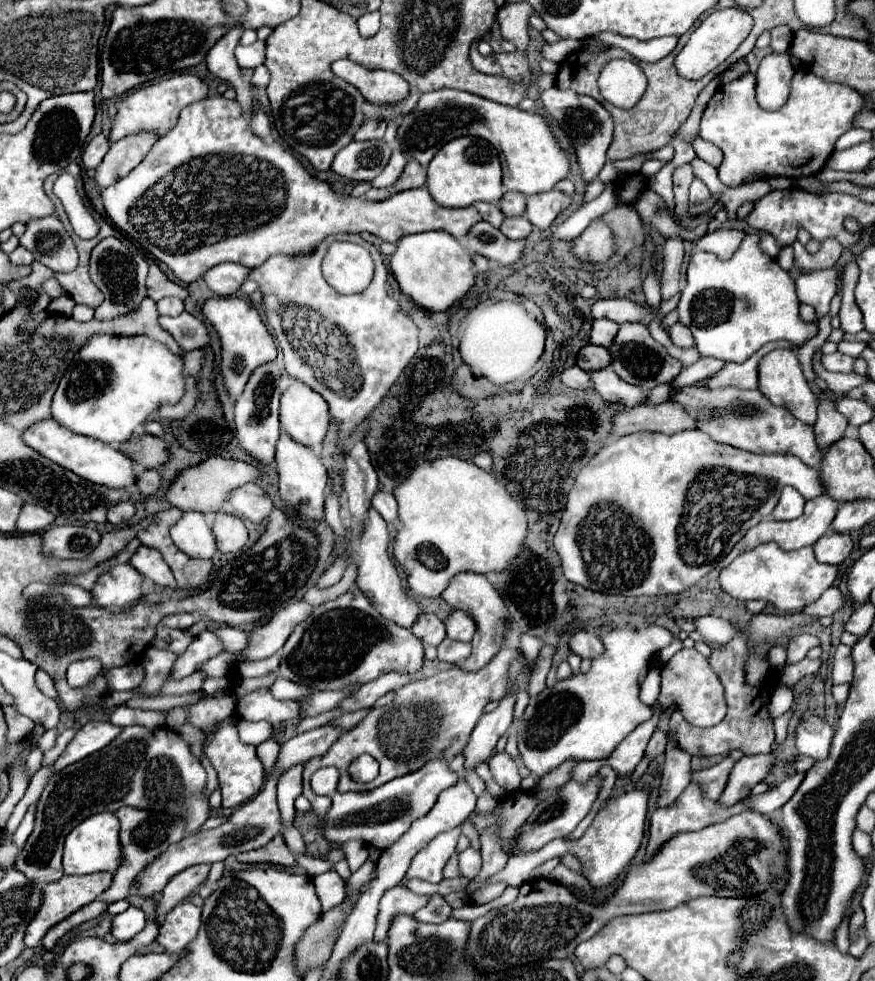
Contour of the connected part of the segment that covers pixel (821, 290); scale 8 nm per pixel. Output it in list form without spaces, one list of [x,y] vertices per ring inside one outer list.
[[[835,266],[825,268],[825,270],[815,270],[805,276],[799,276],[795,280],[797,286],[797,296],[801,302],[815,306],[817,318],[825,316],[829,312],[829,302],[837,292],[837,282],[839,282],[839,270]]]

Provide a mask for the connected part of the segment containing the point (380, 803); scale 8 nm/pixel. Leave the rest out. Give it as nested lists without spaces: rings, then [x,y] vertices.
[[[431,758],[427,764],[407,776],[399,776],[383,788],[375,788],[371,792],[333,792],[331,794],[331,808],[325,818],[325,834],[329,840],[335,842],[347,842],[353,838],[359,838],[375,848],[389,848],[395,844],[409,826],[423,818],[437,802],[437,796],[459,782],[459,774],[449,768],[447,758]]]

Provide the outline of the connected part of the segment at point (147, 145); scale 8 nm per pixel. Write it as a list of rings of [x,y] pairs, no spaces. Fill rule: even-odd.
[[[135,134],[111,144],[107,156],[95,170],[95,184],[99,188],[107,188],[109,184],[127,176],[143,160],[143,156],[151,150],[155,142],[157,136]]]

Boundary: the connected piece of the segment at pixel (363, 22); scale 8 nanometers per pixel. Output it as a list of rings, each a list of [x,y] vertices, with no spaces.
[[[369,12],[369,14],[361,16],[361,18],[357,20],[357,24],[359,24],[359,34],[361,34],[363,38],[375,36],[377,30],[379,30],[379,12]]]

